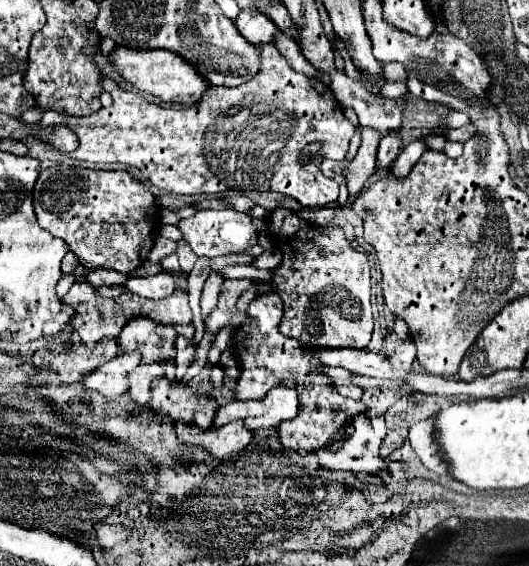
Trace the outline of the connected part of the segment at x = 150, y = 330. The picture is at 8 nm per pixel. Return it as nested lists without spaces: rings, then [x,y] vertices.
[[[136,317],[132,321],[128,321],[128,325],[124,325],[120,337],[118,337],[118,345],[120,351],[140,351],[142,353],[142,363],[152,363],[152,361],[164,361],[164,359],[172,359],[176,355],[176,341],[178,333],[174,327],[170,325],[156,325],[156,321],[148,321],[148,317]]]

